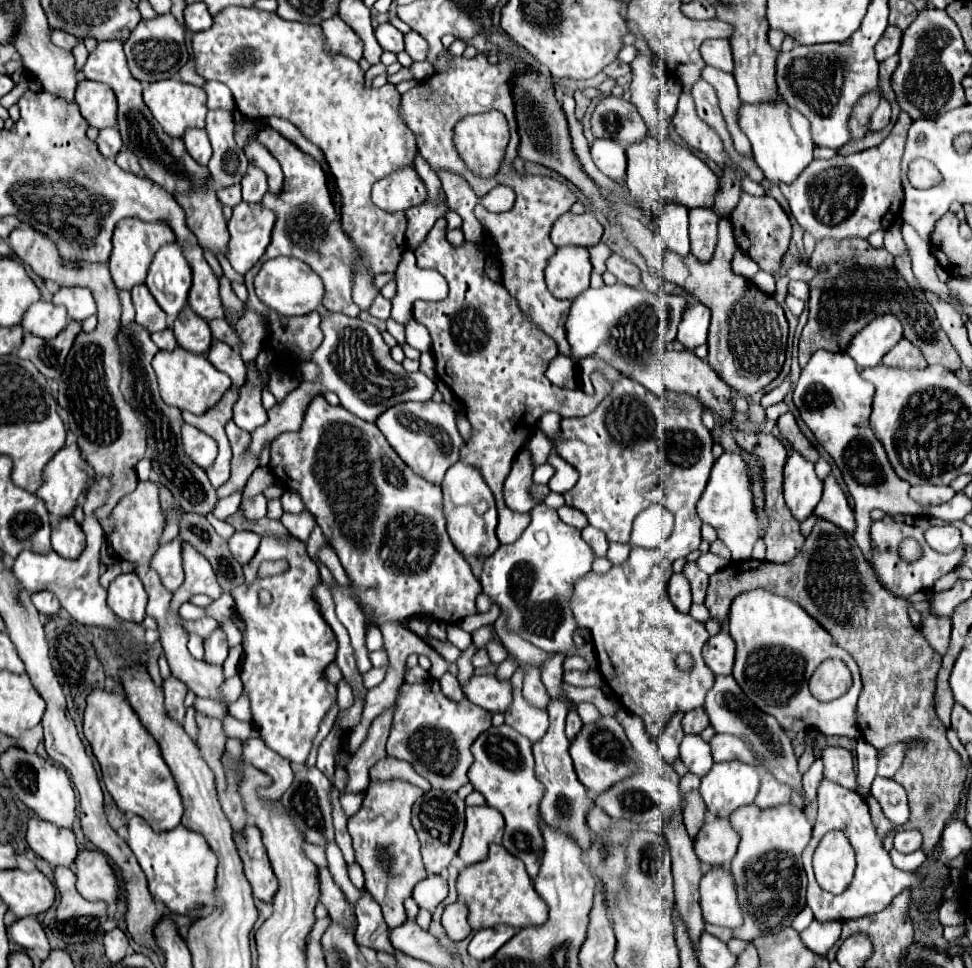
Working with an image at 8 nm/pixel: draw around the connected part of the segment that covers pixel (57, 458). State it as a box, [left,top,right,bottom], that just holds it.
[36,444,92,516]

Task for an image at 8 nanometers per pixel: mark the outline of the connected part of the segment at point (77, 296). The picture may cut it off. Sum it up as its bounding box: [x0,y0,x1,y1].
[52,288,96,322]

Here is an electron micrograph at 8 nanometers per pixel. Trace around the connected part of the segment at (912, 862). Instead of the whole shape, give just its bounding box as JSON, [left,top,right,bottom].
[890,848,926,870]

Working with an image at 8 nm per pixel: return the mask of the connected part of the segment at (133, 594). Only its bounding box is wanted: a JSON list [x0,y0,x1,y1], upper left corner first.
[108,574,148,622]

